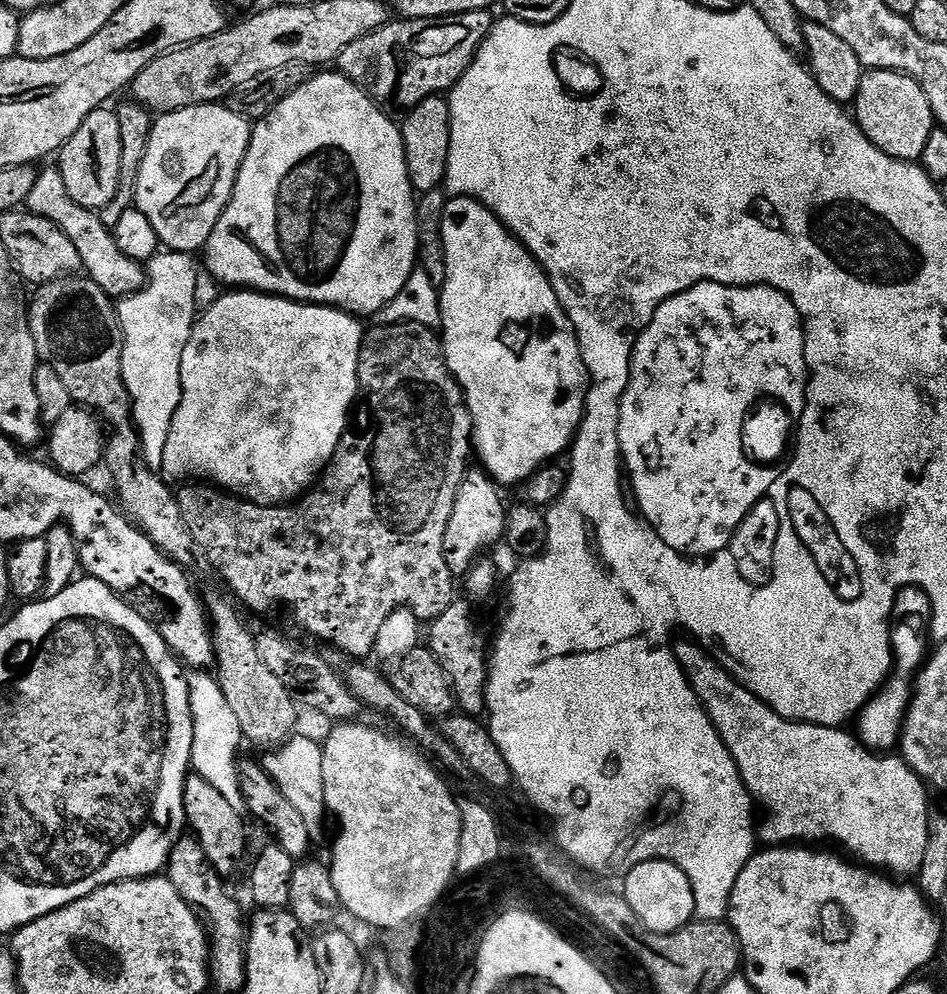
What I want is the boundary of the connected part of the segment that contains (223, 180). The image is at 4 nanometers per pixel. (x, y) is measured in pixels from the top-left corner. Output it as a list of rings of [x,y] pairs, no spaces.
[[[220,102],[190,106],[177,112],[165,112],[153,123],[150,142],[146,146],[146,158],[142,158],[142,170],[138,170],[135,207],[140,208],[142,214],[146,214],[146,218],[150,218],[150,223],[154,225],[154,230],[158,230],[158,238],[165,249],[174,252],[196,254],[207,245],[210,234],[218,222],[218,218],[222,218],[226,206],[232,200],[232,191],[236,185],[236,176],[240,172],[240,167],[244,161],[244,155],[248,152],[248,143],[250,141],[252,141],[252,128],[249,121],[245,120],[243,116],[234,114]]]

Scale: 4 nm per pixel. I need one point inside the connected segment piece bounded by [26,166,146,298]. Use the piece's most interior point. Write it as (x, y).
(117, 276)

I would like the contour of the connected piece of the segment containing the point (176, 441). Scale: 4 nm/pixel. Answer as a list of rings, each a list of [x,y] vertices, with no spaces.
[[[251,290],[229,291],[221,295],[214,306],[203,309],[202,315],[192,325],[190,342],[186,342],[186,350],[182,352],[182,402],[172,419],[164,460],[159,467],[163,479],[168,482],[211,482],[242,500],[251,500],[253,504],[283,506],[299,500],[319,481],[324,469],[332,461],[338,442],[350,423],[350,413],[357,403],[360,391],[358,358],[366,331],[365,325],[360,324],[363,323],[357,317],[340,308],[327,308],[324,304],[301,304],[299,300],[287,300],[284,296],[270,296],[266,292]]]

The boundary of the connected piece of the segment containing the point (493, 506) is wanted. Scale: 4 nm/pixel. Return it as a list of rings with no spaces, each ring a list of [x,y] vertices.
[[[476,466],[465,471],[464,481],[458,486],[458,498],[454,498],[454,514],[450,514],[450,522],[446,522],[446,538],[442,541],[442,554],[446,554],[446,566],[450,566],[453,577],[460,578],[471,570],[472,565],[485,555],[487,548],[505,539],[508,530],[508,508],[500,497],[501,485],[497,484],[483,467]]]

